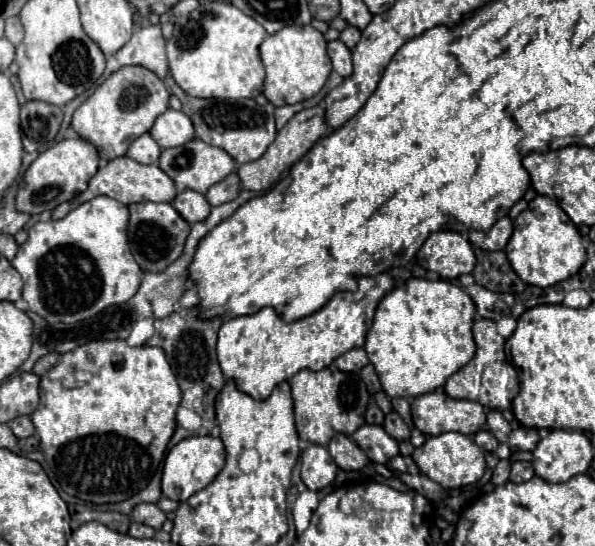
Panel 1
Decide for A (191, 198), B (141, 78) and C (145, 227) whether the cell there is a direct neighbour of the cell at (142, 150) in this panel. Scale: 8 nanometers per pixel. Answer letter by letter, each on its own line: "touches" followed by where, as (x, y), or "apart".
A: apart
B: touches (134, 139)
C: apart

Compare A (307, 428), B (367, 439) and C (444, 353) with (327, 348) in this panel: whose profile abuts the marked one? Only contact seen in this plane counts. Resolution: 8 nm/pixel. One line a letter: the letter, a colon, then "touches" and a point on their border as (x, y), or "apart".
A: touches (310, 370)
B: apart
C: touches (374, 315)

